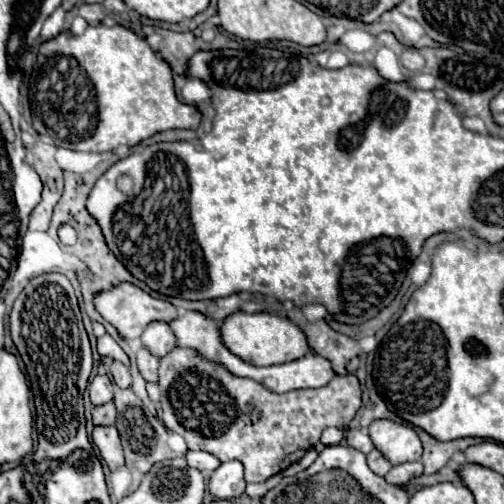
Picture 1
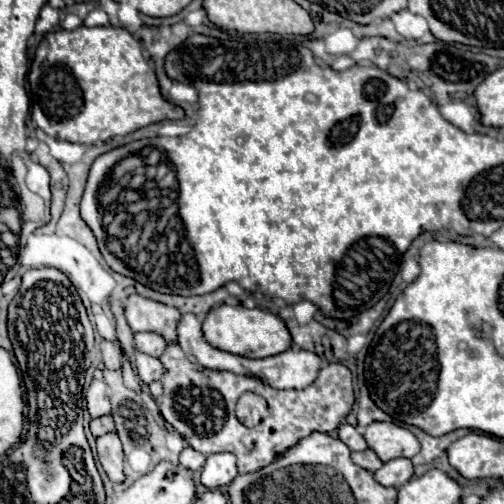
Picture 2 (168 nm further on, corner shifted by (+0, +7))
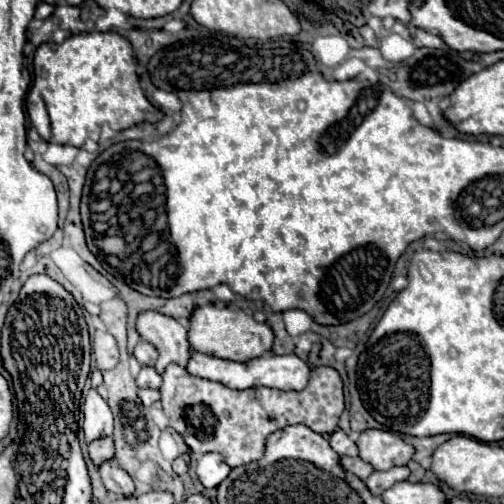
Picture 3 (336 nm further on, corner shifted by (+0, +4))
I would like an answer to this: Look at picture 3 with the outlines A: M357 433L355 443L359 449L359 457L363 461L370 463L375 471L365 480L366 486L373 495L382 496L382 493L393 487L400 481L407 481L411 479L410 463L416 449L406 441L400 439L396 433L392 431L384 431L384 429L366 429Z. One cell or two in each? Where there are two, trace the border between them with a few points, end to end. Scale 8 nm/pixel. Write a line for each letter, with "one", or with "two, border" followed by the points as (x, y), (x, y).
A: two, border (409, 465), (401, 464), (385, 470), (375, 470)

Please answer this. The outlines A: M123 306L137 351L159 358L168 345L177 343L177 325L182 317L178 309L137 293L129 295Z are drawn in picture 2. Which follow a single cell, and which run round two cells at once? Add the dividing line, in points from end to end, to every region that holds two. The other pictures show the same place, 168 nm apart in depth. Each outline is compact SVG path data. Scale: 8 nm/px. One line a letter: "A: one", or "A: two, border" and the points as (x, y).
A: two, border (133, 333), (154, 331), (169, 344)

